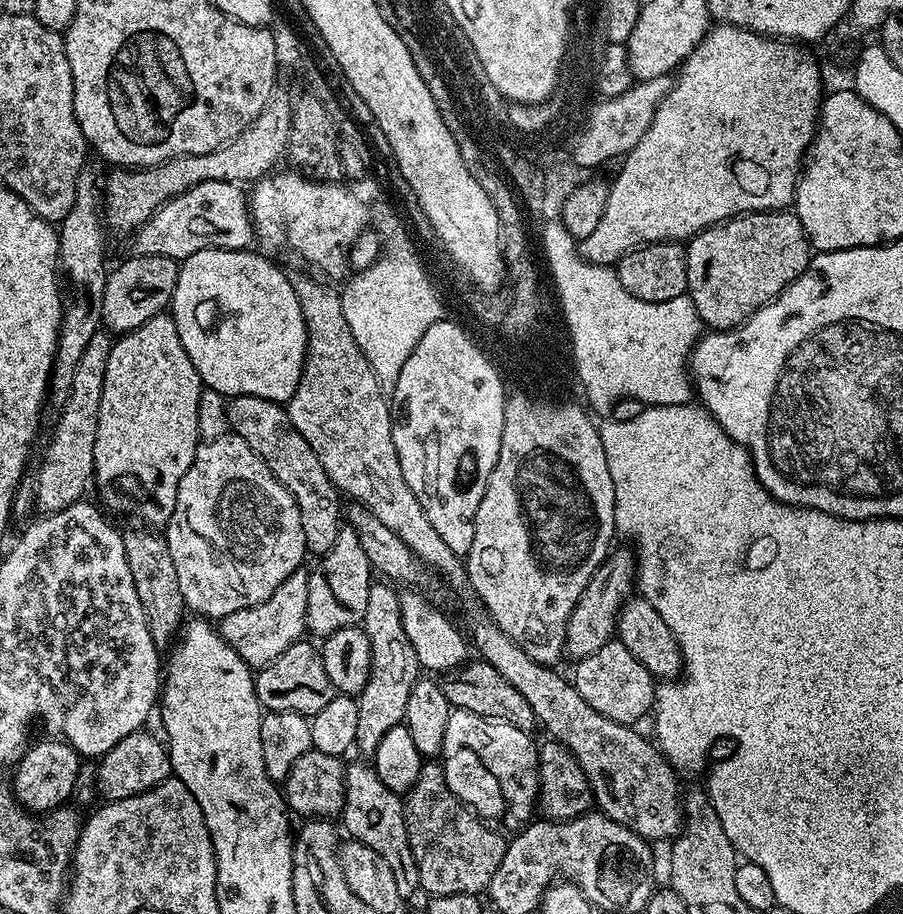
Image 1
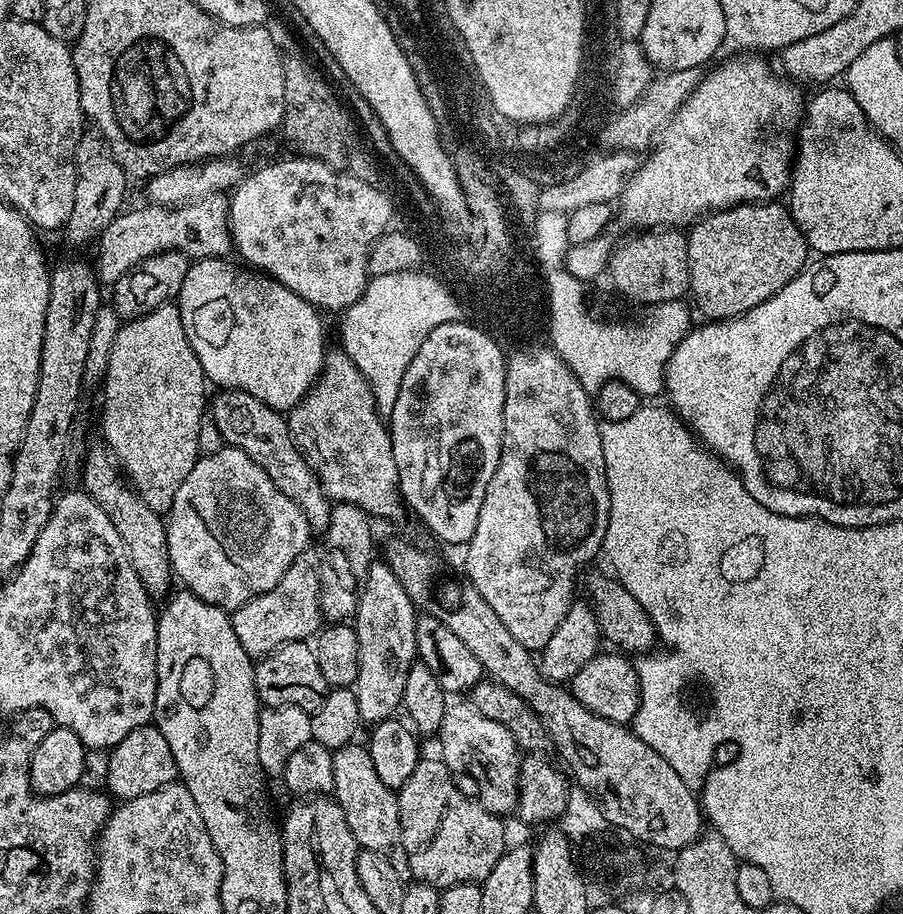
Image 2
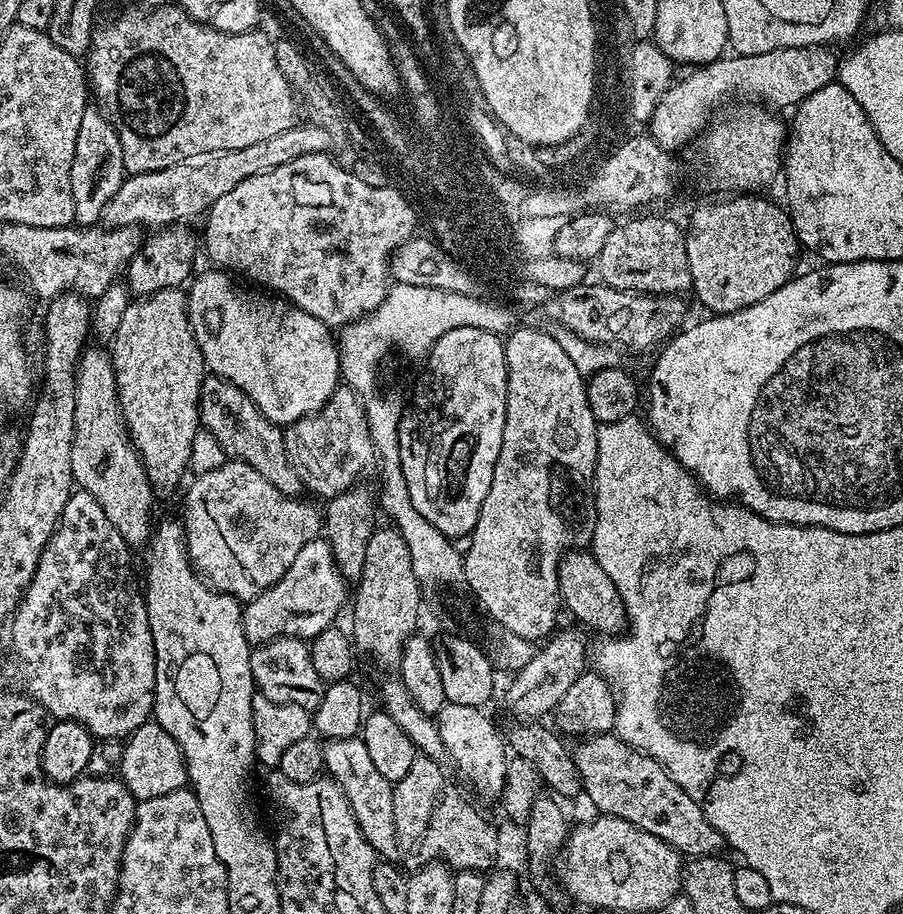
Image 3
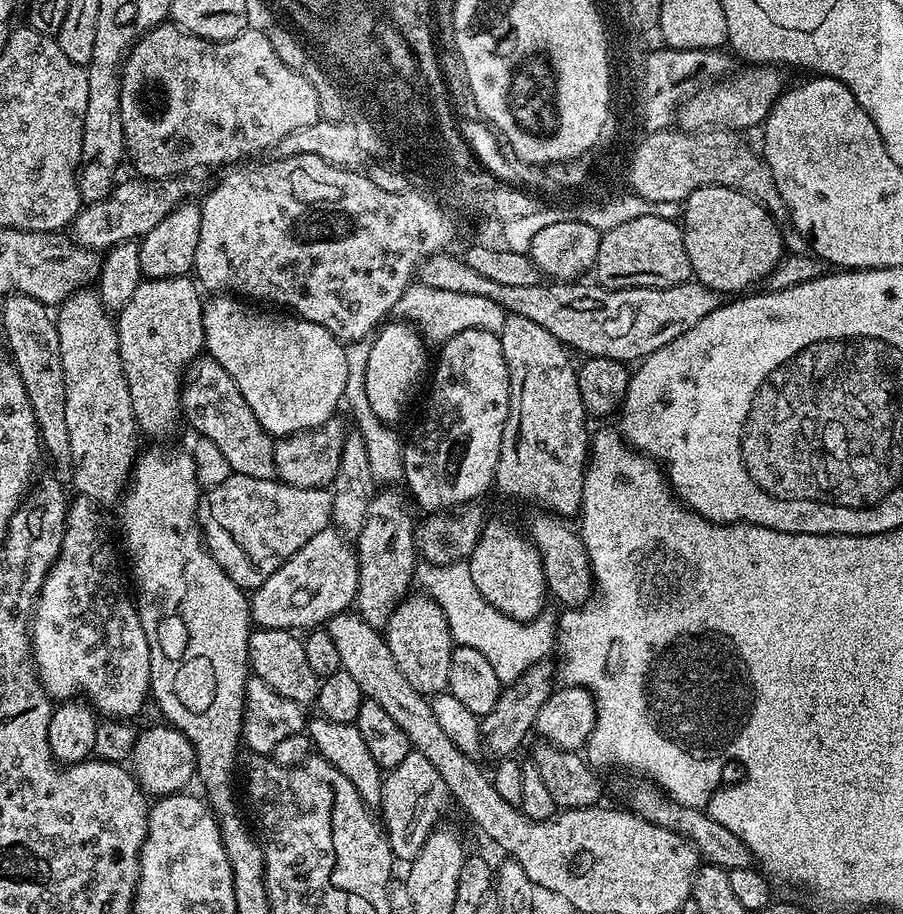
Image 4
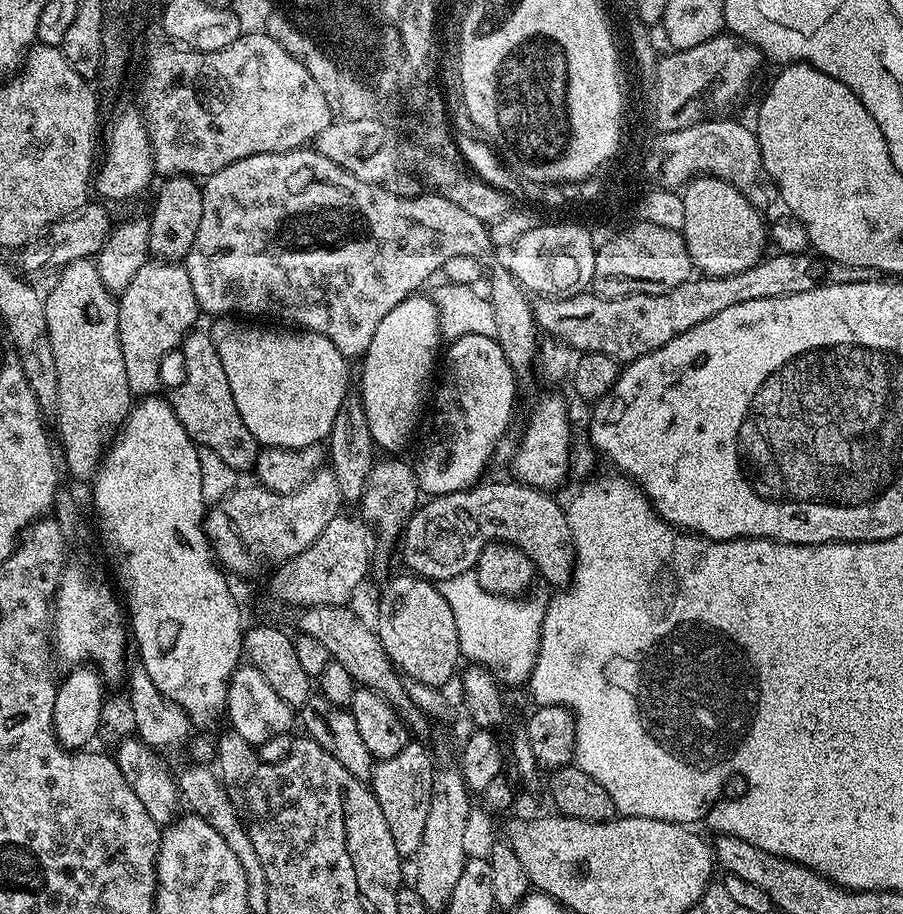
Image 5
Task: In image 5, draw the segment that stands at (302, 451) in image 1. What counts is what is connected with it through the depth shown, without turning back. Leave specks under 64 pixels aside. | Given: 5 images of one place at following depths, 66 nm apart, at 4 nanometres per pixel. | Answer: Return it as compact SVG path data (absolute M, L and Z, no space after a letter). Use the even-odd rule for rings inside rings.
M193 330L184 338L184 381L173 390L170 403L178 422L190 434L200 448L209 448L226 462L237 474L251 469L260 453L254 434L242 422L242 414L234 406L234 394L230 394L230 382L226 382L226 370L222 370L222 358L218 358L218 346L214 346L211 331Z

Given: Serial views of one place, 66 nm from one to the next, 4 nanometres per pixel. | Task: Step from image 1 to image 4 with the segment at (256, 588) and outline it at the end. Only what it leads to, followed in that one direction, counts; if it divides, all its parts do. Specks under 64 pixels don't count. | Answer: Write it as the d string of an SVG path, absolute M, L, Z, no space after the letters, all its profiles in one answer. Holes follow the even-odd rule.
M233 474L222 482L222 486L207 489L200 498L198 513L200 530L204 538L208 553L222 566L224 573L236 585L245 590L254 590L274 574L285 562L314 534L318 534L332 523L332 493L327 487L323 488L295 488L289 484L280 483L279 479L263 480L249 476Z

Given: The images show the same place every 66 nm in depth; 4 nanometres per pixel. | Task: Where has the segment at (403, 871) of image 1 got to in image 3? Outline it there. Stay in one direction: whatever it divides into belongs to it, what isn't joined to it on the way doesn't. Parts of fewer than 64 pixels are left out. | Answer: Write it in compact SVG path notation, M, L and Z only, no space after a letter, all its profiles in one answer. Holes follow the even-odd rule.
M360 736L338 738L324 744L324 772L340 785L350 802L350 810L377 857L388 862L400 860L398 830L394 830L393 781L382 778L366 751L366 742Z

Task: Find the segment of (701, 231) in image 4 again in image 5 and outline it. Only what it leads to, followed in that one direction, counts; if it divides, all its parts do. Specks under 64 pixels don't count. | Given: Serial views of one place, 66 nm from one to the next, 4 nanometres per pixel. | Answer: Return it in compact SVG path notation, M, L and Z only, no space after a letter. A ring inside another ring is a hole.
M697 176L684 185L682 197L685 202L685 226L682 235L693 269L699 270L705 277L726 277L750 270L765 259L764 247L769 247L770 244L768 225L765 224L760 209L753 206L741 192L734 190L732 184L727 184L716 176Z

